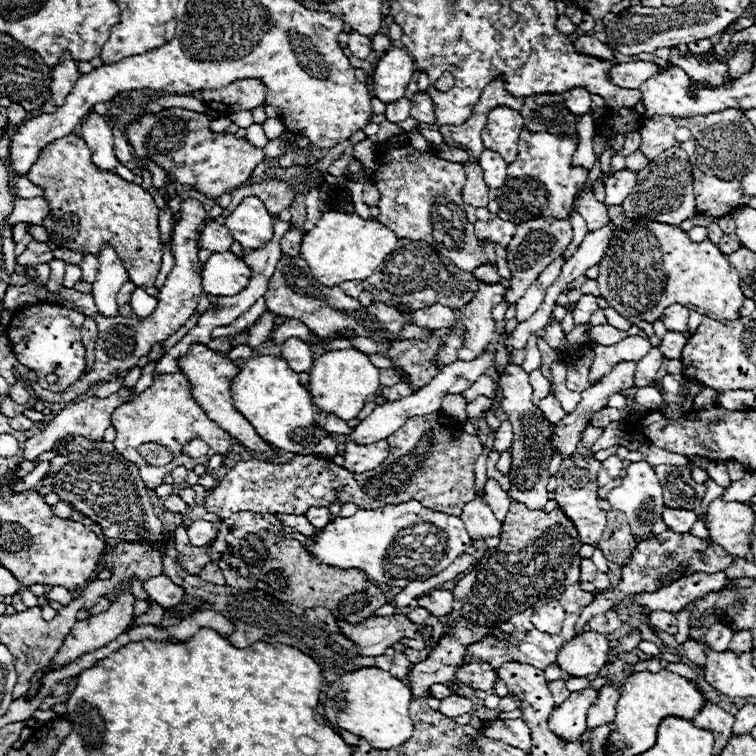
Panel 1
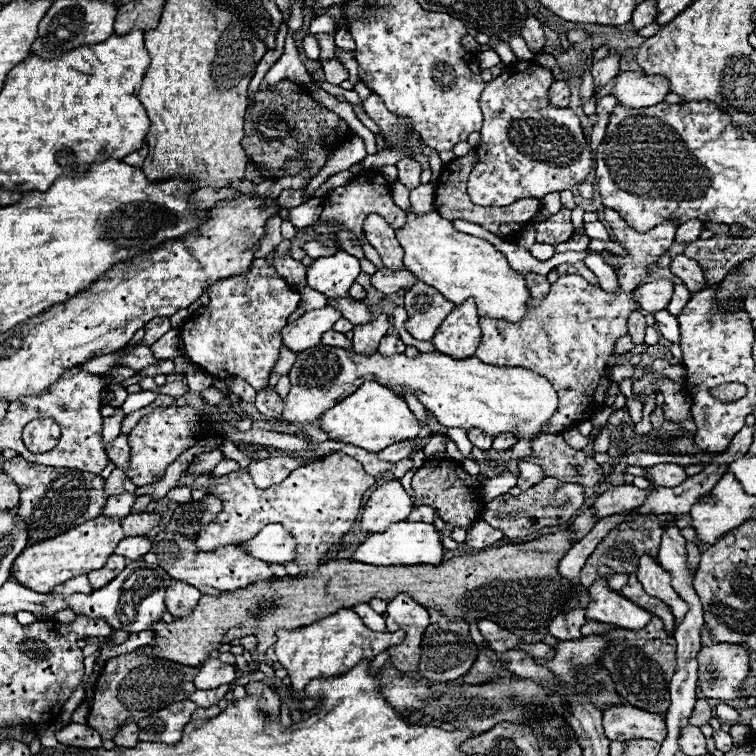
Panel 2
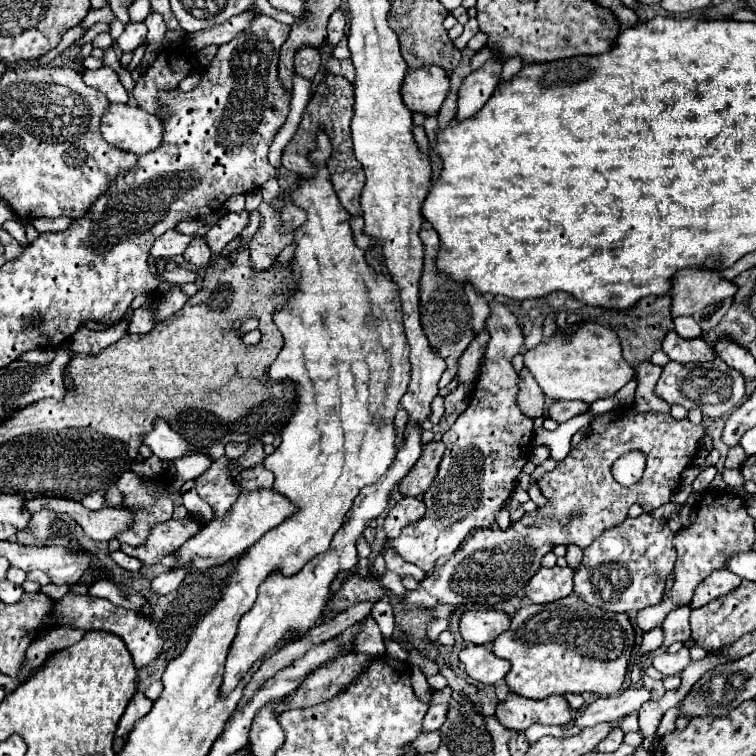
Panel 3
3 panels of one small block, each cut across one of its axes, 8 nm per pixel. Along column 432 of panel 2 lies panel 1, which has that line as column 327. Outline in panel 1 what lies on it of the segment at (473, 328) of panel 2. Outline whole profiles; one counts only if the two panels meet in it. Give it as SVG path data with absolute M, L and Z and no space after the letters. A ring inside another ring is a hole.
M284 318L284 324L282 324L278 330L272 330L272 332L270 332L270 340L272 340L274 344L282 344L284 340L294 338L294 336L300 338L302 342L306 342L306 344L326 344L326 342L332 340L332 338L320 340L304 322L296 320L296 318Z

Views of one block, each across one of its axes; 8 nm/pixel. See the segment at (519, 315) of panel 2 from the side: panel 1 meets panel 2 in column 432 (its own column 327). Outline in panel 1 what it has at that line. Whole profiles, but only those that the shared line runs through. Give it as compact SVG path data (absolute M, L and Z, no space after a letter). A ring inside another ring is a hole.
M326 212L318 226L304 234L300 258L308 262L310 274L324 286L340 286L346 280L366 280L396 248L398 238L380 222L366 222L358 214Z

